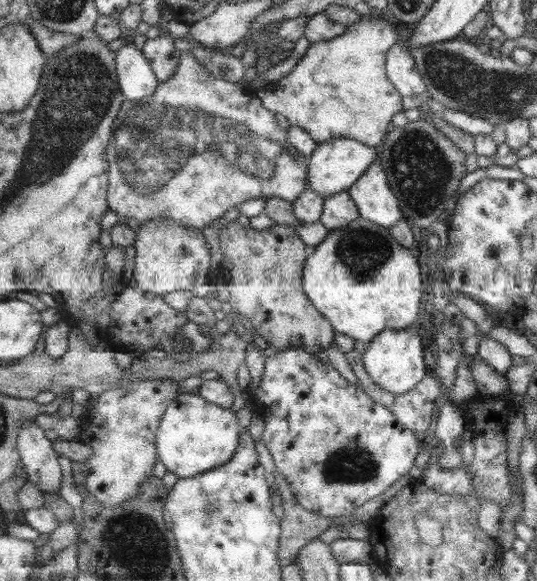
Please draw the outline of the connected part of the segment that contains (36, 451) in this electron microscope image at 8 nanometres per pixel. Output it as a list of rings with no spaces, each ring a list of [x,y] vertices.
[[[35,420],[24,424],[19,436],[18,449],[28,481],[44,494],[60,494],[62,489],[60,454],[54,451],[54,439]]]

